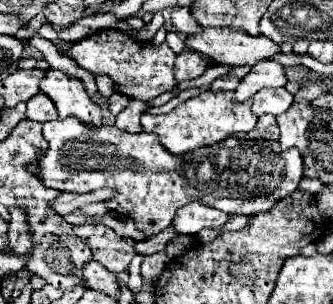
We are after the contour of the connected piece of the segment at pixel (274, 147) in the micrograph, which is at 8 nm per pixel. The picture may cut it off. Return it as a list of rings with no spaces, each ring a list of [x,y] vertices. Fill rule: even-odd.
[[[67,117],[63,121],[53,119],[43,123],[43,137],[47,139],[49,149],[37,161],[39,165],[37,177],[45,187],[57,189],[63,193],[77,193],[77,195],[111,187],[115,189],[115,195],[109,201],[105,201],[105,207],[123,217],[131,217],[135,227],[143,231],[147,237],[167,229],[171,225],[171,219],[175,217],[175,211],[191,201],[199,201],[209,207],[221,207],[221,209],[225,207],[225,211],[231,215],[255,215],[261,211],[269,211],[277,201],[281,201],[285,195],[297,189],[305,171],[301,153],[295,147],[281,151],[279,141],[267,141],[267,139],[251,141],[251,139],[229,137],[211,147],[201,147],[185,155],[173,155],[163,149],[163,145],[159,143],[159,137],[153,133],[133,135],[117,127],[105,127],[105,125],[87,127],[77,117]],[[179,157],[201,157],[201,163],[179,159]]]

